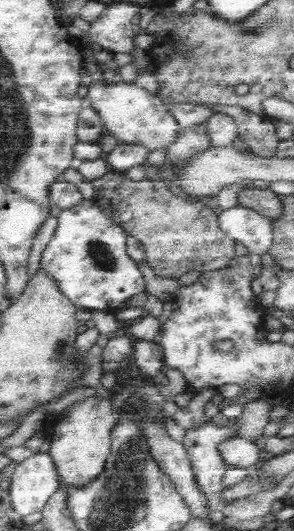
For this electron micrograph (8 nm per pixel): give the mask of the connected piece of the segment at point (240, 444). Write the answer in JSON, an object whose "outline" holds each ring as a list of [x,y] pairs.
{"outline":[[[239,436],[223,440],[219,444],[219,453],[226,468],[237,467],[252,471],[263,459],[259,447]]]}

